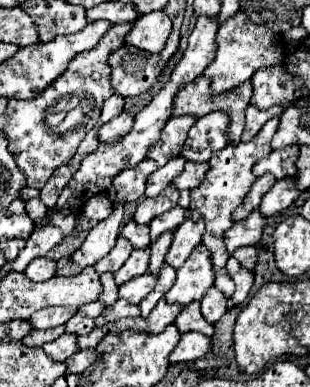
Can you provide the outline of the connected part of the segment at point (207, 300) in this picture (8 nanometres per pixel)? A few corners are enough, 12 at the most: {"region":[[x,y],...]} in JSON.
{"region":[[215,286],[201,300],[201,314],[215,324],[229,300]]}

